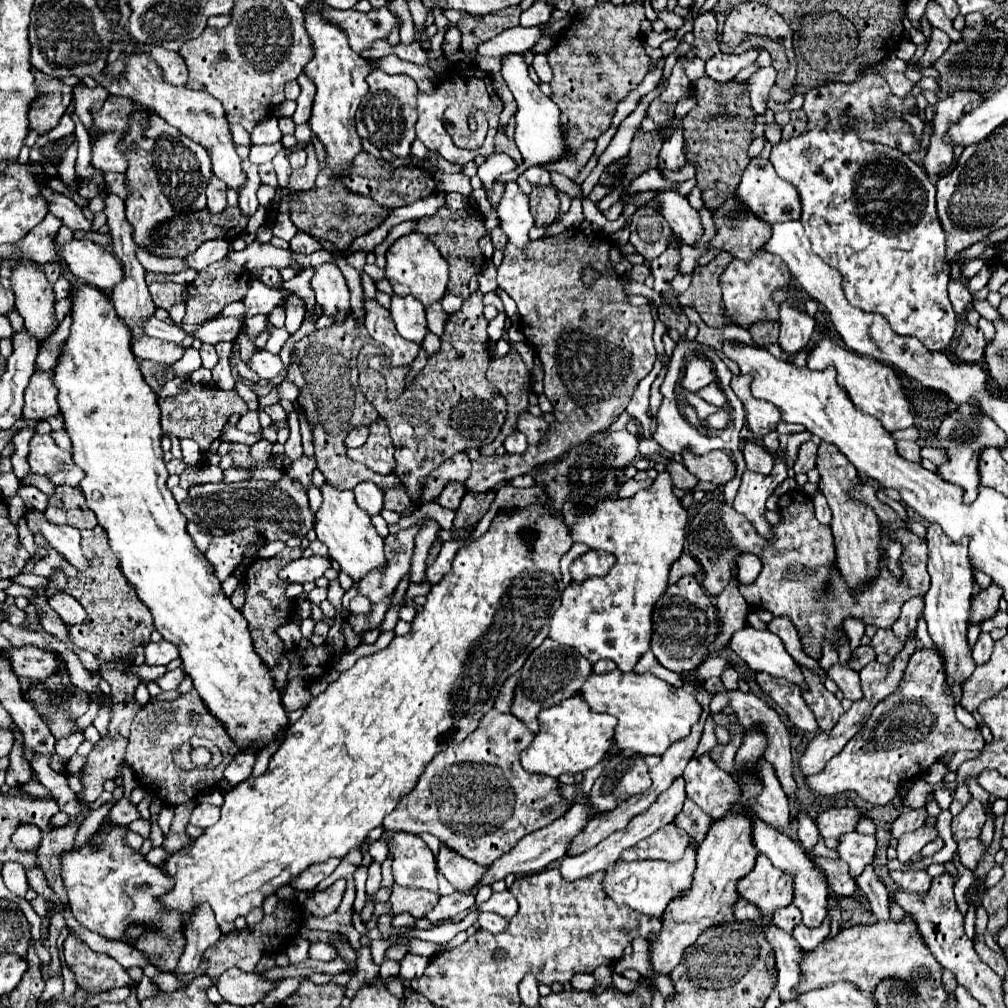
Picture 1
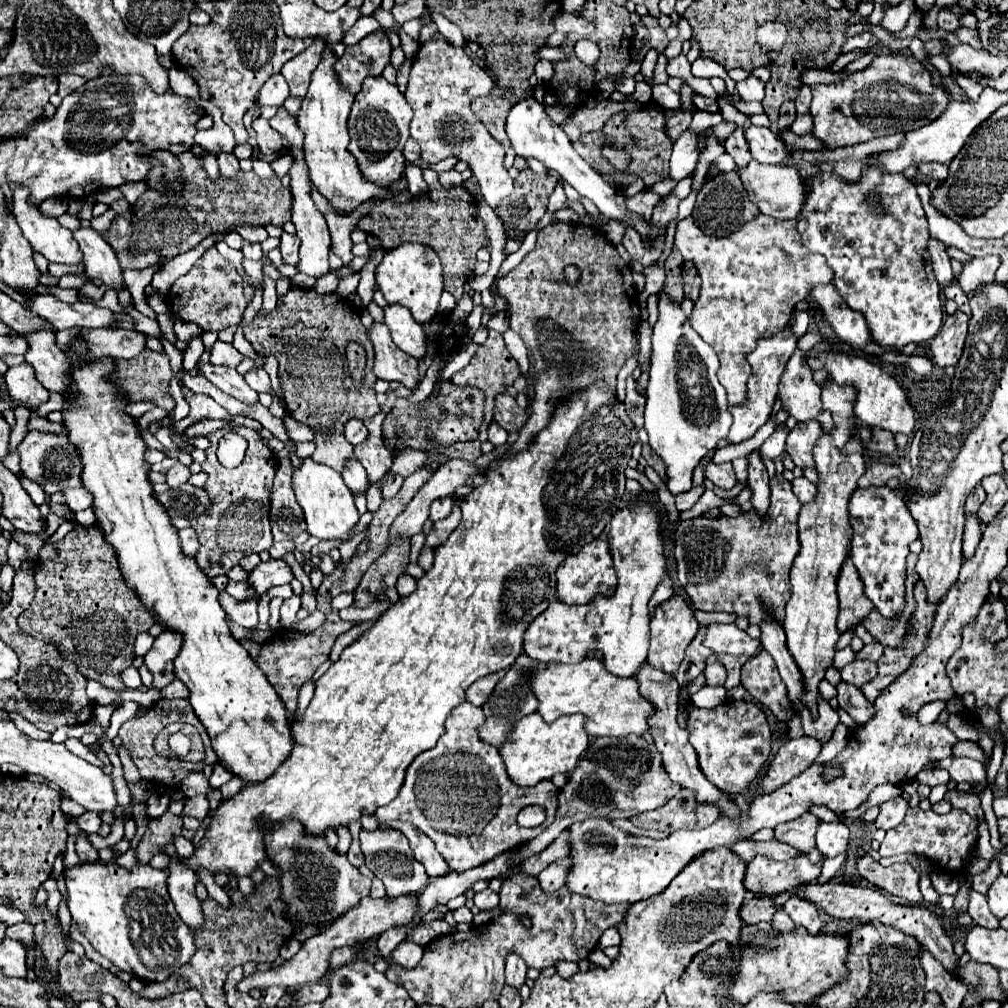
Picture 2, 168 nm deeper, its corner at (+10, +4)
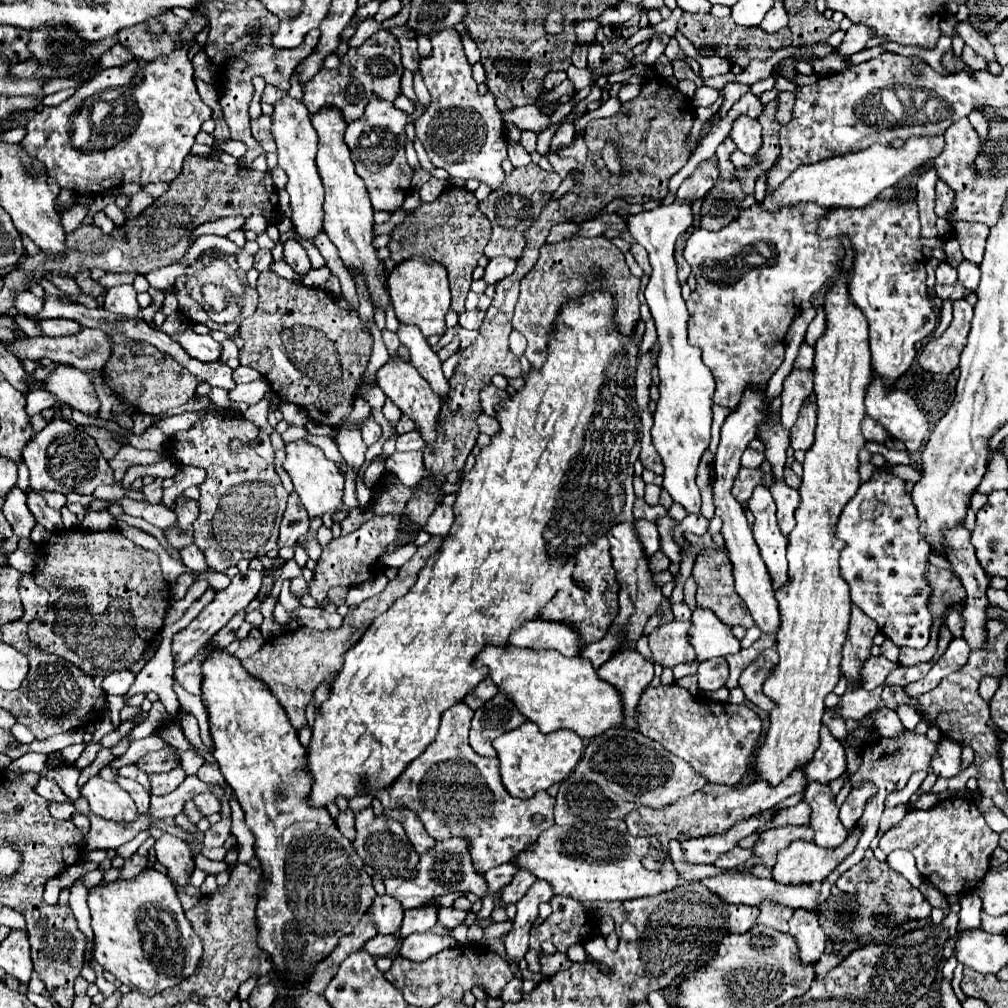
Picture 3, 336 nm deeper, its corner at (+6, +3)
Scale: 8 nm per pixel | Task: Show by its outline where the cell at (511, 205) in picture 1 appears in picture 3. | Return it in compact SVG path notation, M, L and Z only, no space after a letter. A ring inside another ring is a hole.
M454 28L430 34L430 42L432 54L420 60L420 72L430 92L430 106L414 122L416 136L436 168L448 170L452 178L474 178L492 190L498 190L506 182L502 162L508 158L508 150L504 120L502 116L496 116L494 96L478 94L478 84L472 78L472 64L468 62L460 34Z

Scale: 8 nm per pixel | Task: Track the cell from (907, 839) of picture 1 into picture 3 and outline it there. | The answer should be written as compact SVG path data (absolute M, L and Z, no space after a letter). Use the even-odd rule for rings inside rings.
M954 796L930 810L908 810L908 814L880 838L884 854L904 848L916 858L920 874L930 880L944 896L964 894L976 888L990 868L990 856L998 846L998 834L990 830L974 800Z

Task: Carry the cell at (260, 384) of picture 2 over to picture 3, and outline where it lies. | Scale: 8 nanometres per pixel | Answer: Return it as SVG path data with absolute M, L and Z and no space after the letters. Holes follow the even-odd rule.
M240 366L240 368L234 370L234 380L236 380L236 384L246 384L246 382L262 380L262 378L264 378L264 376L262 376L260 372L256 372L256 370L248 368L248 366Z

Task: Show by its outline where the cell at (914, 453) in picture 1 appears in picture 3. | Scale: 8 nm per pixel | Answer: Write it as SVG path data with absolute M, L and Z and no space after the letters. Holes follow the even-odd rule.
M866 416L864 422L862 422L862 434L868 442L878 442L878 444L884 444L886 438L888 438L888 432L870 416Z

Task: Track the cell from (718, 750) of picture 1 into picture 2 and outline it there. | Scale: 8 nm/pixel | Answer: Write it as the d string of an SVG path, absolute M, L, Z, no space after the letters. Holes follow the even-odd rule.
M724 701L716 705L714 709L700 709L692 703L688 703L688 727L690 731L690 743L698 753L698 767L714 783L720 791L724 793L742 793L744 789L750 787L750 783L758 777L762 765L766 763L770 755L770 727L766 721L766 715L762 713L760 707L748 701Z

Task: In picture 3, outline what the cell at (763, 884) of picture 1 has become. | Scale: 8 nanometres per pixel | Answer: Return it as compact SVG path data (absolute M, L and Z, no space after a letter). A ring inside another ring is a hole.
M854 830L840 848L826 850L814 842L796 840L786 850L778 852L776 864L770 868L772 880L778 884L816 884L826 880L826 876L852 852L856 846L858 832Z

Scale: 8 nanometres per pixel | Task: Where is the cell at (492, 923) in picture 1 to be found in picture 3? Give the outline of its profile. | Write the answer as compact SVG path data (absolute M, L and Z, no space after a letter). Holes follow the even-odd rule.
M440 908L440 916L438 916L438 922L448 926L448 928L454 928L458 924L462 924L466 918L468 918L470 912L460 912L456 908Z

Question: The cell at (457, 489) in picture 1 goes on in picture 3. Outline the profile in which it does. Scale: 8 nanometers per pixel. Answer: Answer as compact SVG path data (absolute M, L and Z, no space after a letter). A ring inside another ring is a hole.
M438 504L436 510L434 510L434 514L428 518L424 530L428 534L446 536L448 530L450 530L450 526L452 526L452 522L454 522L454 510L450 506L446 506L446 504Z

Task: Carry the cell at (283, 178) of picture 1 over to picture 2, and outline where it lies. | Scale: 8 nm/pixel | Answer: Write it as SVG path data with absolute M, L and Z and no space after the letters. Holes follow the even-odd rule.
M258 117L254 119L252 123L252 129L256 131L256 143L258 143L258 149L262 153L272 153L272 149L280 149L282 147L282 137L268 125L266 119Z

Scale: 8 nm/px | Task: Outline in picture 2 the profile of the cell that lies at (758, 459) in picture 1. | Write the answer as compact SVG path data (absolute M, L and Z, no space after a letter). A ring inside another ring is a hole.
M754 451L748 455L750 467L748 467L748 487L752 491L752 507L760 517L766 517L766 509L770 507L770 485L768 485L768 473L760 461L760 453Z

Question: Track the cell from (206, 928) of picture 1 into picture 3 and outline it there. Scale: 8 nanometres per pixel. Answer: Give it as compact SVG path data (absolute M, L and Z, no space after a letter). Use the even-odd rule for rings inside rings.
M166 834L166 836L156 840L154 848L156 848L158 862L162 862L168 868L170 880L178 888L188 886L190 878L192 878L192 872L196 868L188 844L184 840L180 840L178 836L168 836Z

